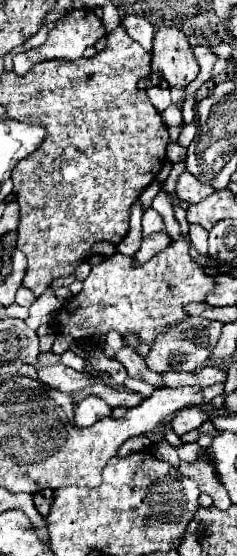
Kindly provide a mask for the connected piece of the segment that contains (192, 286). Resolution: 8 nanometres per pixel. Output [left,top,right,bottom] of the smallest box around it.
[56,209,216,359]

